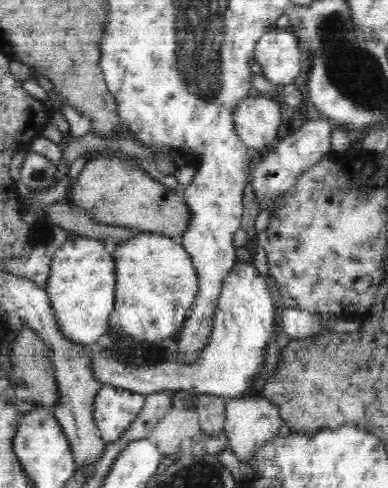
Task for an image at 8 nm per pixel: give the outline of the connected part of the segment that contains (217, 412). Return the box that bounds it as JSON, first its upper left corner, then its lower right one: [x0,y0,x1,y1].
[195,394,227,436]

